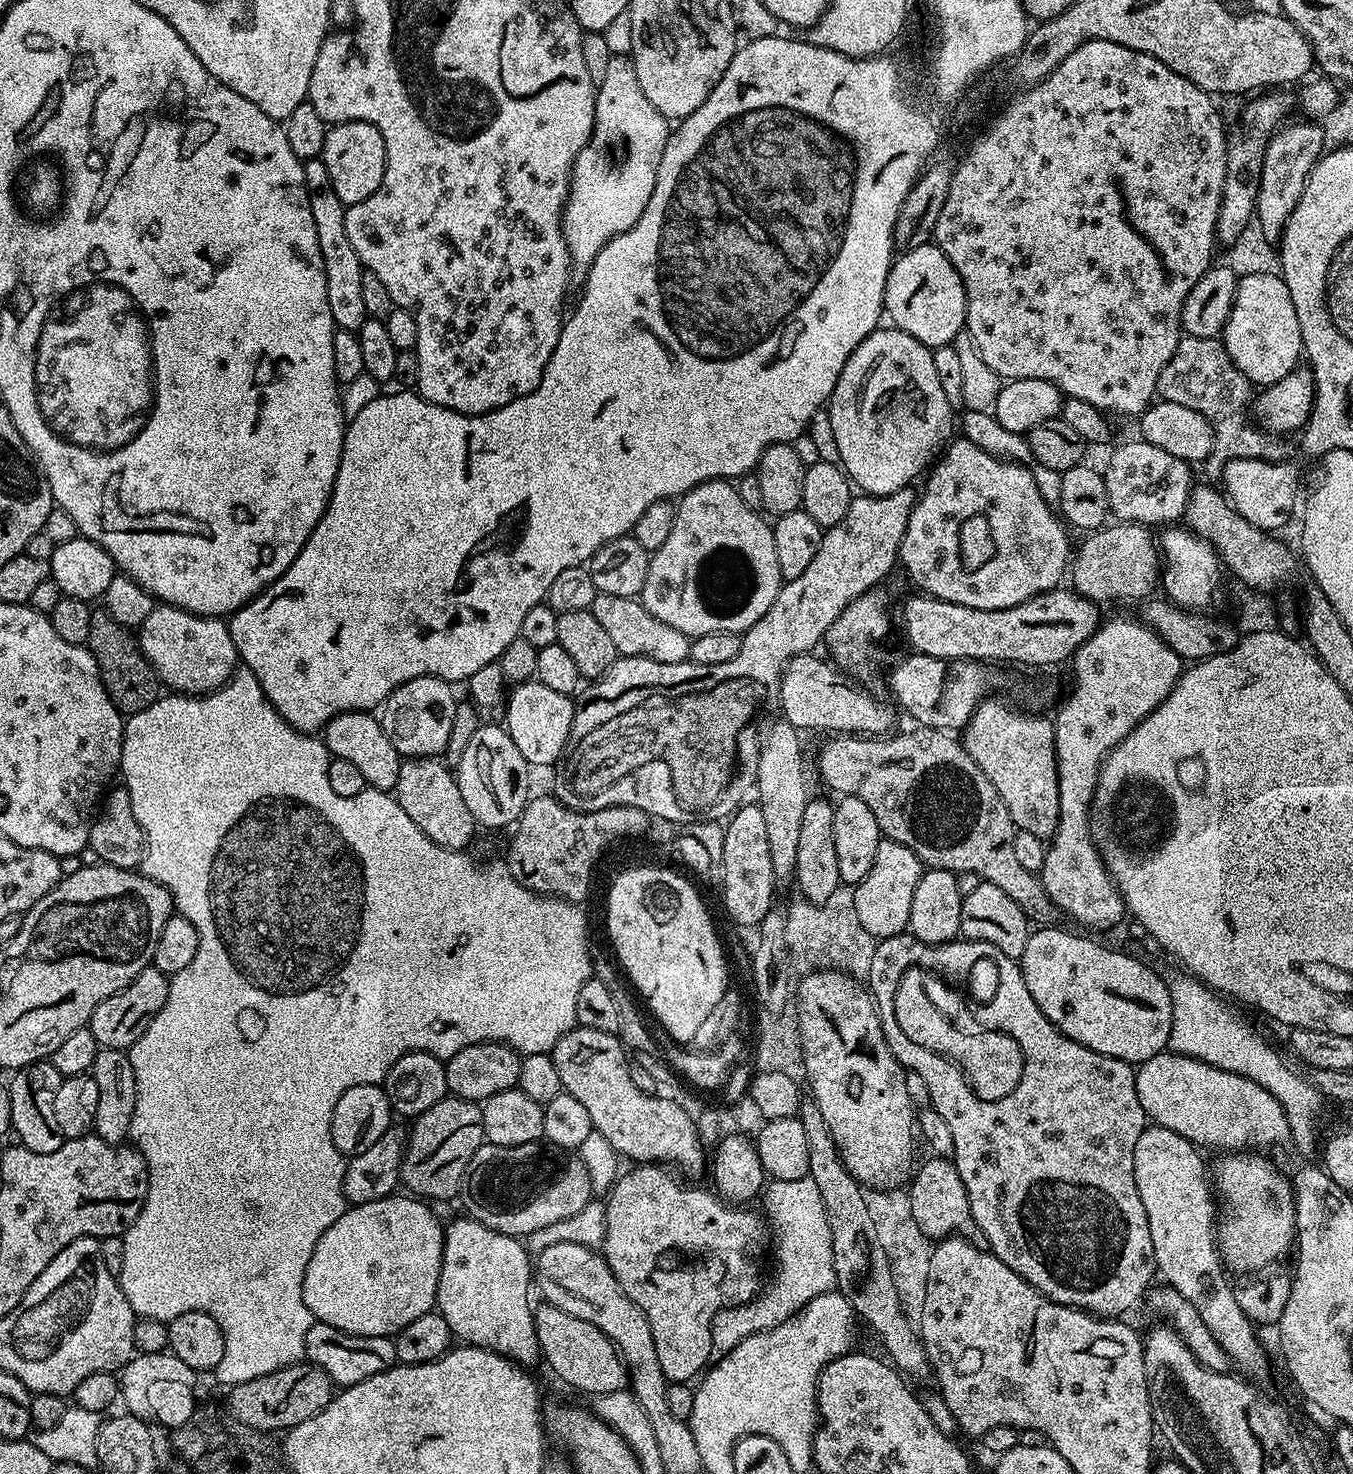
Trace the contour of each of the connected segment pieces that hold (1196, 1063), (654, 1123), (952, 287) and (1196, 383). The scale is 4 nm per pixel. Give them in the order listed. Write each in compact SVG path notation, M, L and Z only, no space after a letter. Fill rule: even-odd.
M1171 1050L1162 1051L1136 1068L1136 1089L1145 1117L1153 1125L1174 1130L1174 1134L1182 1134L1182 1138L1191 1140L1197 1146L1205 1144L1208 1148L1224 1148L1220 1150L1231 1154L1245 1150L1268 1150L1264 1148L1289 1143L1288 1119L1278 1098L1274 1098L1270 1090L1258 1086L1258 1082L1250 1078L1218 1070L1201 1060L1179 1056Z
M571 1028L561 1038L550 1053L555 1068L558 1069L558 1078L562 1078L562 1089L570 1093L590 1113L590 1122L593 1129L614 1146L617 1157L624 1156L628 1162L635 1162L637 1165L655 1164L657 1166L669 1166L677 1164L684 1172L696 1176L700 1171L705 1171L706 1158L704 1162L705 1141L697 1128L697 1121L691 1115L682 1110L681 1106L675 1105L673 1101L666 1098L658 1098L650 1093L643 1093L634 1086L630 1078L629 1053L623 1044L620 1043L619 1035L615 1032L603 1032L602 1030L590 1030L589 1028Z
M929 242L918 246L917 248L909 247L907 250L901 251L904 252L895 257L892 261L892 268L888 272L888 277L886 278L886 290L884 291L884 312L886 313L887 319L888 316L893 325L899 328L900 331L910 334L918 342L925 344L927 348L941 348L947 344L952 344L956 339L956 335L959 332L965 331L966 325L964 319L966 318L966 290L964 289L964 283L962 278L958 274L958 270L954 270L954 266L950 262L950 258L946 258L946 254L941 250L937 244L934 242Z
M1181 335L1174 354L1158 374L1156 396L1166 402L1178 402L1178 406L1190 406L1190 410L1201 412L1213 426L1218 426L1215 447L1207 459L1216 470L1238 458L1280 462L1287 457L1284 455L1288 448L1279 435L1261 430L1251 419L1244 420L1243 412L1247 408L1249 411L1254 400L1254 385L1234 366L1219 339Z

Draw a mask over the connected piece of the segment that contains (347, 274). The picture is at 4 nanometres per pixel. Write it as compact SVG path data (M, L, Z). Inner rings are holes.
M323 159L306 160L303 165L304 184L309 190L310 214L314 214L314 230L318 230L318 246L322 250L322 262L326 270L326 298L330 298L330 314L337 329L356 332L369 319L362 302L362 274L366 269L360 263L354 246L350 246L350 238L346 238L346 206L338 194L334 194L332 185L328 182L328 171Z

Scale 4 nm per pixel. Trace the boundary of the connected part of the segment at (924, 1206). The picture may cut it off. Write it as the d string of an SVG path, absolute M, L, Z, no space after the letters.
M928 1158L928 1161L919 1168L920 1165L911 1177L910 1185L912 1184L912 1188L907 1189L908 1201L914 1214L914 1222L918 1222L918 1226L929 1238L947 1238L957 1235L964 1237L965 1240L979 1241L981 1239L980 1230L972 1216L970 1198L966 1194L966 1186L962 1182L962 1178L956 1172L955 1163L948 1158Z

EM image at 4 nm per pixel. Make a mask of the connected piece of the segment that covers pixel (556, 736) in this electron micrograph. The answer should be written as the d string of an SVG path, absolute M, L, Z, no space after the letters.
M533 678L524 684L517 684L507 693L508 709L504 712L503 723L508 729L510 738L514 738L514 746L522 750L522 758L528 765L552 764L563 757L564 747L570 734L570 726L574 722L577 705L572 696L558 694L558 690L550 690L550 686Z

